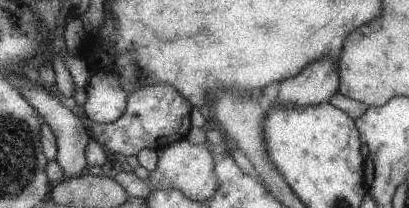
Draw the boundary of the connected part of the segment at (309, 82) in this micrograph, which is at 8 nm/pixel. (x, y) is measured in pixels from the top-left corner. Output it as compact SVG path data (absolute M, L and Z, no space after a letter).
M322 57L312 65L308 65L296 77L284 80L280 84L274 107L310 107L328 103L330 98L339 93L341 75L339 65L332 57Z

